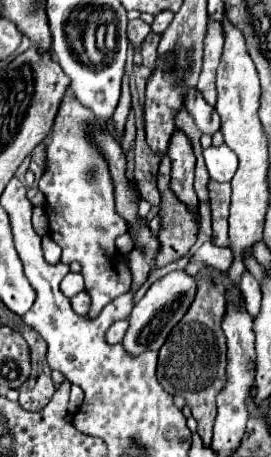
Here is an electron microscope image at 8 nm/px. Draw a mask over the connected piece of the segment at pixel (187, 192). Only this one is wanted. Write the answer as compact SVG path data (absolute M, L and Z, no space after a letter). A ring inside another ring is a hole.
M175 130L169 150L167 150L173 168L171 168L171 190L173 194L195 214L199 206L199 198L193 190L193 170L195 170L195 154L191 148L189 138L181 132Z

